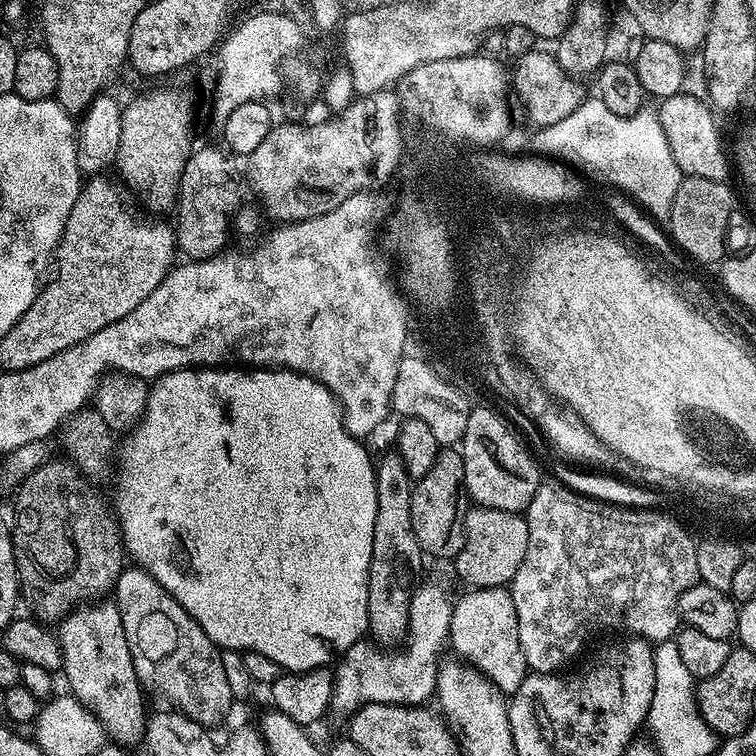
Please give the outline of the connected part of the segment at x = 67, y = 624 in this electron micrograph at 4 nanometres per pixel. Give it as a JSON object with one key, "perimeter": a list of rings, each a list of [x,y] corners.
{"perimeter":[[[98,602],[93,606],[85,607],[77,610],[67,617],[67,619],[60,622],[58,626],[58,639],[60,642],[60,649],[62,650],[62,658],[64,659],[62,665],[62,676],[68,679],[67,691],[75,696],[76,700],[82,707],[90,709],[93,715],[96,716],[97,722],[104,727],[104,735],[113,745],[123,746],[129,750],[135,749],[135,744],[143,745],[144,725],[146,723],[146,711],[144,712],[144,696],[146,697],[145,689],[140,686],[140,679],[134,670],[134,662],[130,658],[130,646],[126,642],[126,630],[122,630],[122,614],[112,602]]]}

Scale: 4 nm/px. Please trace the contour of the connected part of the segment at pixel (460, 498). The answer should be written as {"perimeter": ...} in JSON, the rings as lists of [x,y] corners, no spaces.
{"perimeter":[[[441,447],[434,458],[434,466],[426,470],[424,477],[415,481],[410,498],[410,522],[414,522],[414,538],[418,538],[418,546],[425,557],[437,556],[440,560],[451,561],[462,550],[464,545],[464,513],[470,501],[464,490],[466,466],[462,454],[455,447]]]}

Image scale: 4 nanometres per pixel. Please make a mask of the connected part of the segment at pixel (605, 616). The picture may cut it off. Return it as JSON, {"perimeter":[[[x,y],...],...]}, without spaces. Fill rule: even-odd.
{"perimeter":[[[542,482],[530,498],[526,509],[526,519],[530,530],[530,542],[526,546],[526,558],[522,558],[522,566],[518,566],[518,574],[514,574],[510,591],[514,602],[514,614],[518,614],[518,642],[522,646],[522,654],[526,658],[532,672],[555,673],[567,660],[572,660],[580,652],[580,644],[575,638],[579,632],[587,628],[625,628],[625,633],[636,638],[643,638],[649,642],[670,640],[675,637],[681,627],[680,599],[690,586],[698,582],[698,562],[696,561],[697,541],[675,520],[667,516],[664,510],[649,510],[647,507],[624,507],[621,504],[611,504],[604,500],[597,500],[592,496],[584,496],[567,485],[559,482]]]}

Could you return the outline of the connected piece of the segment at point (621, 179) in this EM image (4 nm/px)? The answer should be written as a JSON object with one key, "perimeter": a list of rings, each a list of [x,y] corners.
{"perimeter":[[[586,98],[574,110],[574,114],[566,114],[562,122],[554,122],[547,126],[535,129],[532,136],[531,151],[536,154],[547,154],[552,158],[559,158],[569,166],[576,166],[581,160],[584,163],[583,171],[613,184],[613,189],[627,194],[648,216],[652,218],[666,218],[670,214],[670,206],[674,202],[674,194],[678,194],[678,186],[682,174],[670,154],[670,144],[666,142],[666,136],[662,134],[662,128],[655,111],[641,110],[633,116],[619,116],[614,114],[606,106],[606,102],[595,98]]]}

